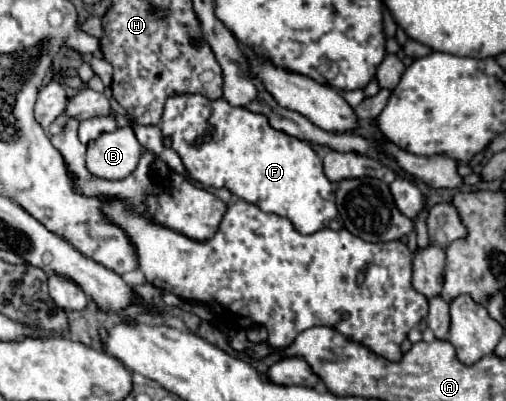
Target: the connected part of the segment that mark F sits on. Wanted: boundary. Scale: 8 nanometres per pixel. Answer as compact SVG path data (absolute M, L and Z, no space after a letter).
M194 93L174 95L168 99L164 107L162 137L172 139L172 149L180 155L190 177L194 177L196 181L208 187L216 187L216 189L226 187L232 195L244 199L246 203L252 203L266 213L276 213L280 217L290 219L302 235L310 235L320 229L326 229L330 221L336 217L334 191L332 191L332 183L324 175L322 159L314 153L314 149L306 141L300 141L282 131L272 129L268 125L268 119L260 113L252 113L242 107L232 107L224 99L210 101L208 97L194 95Z

